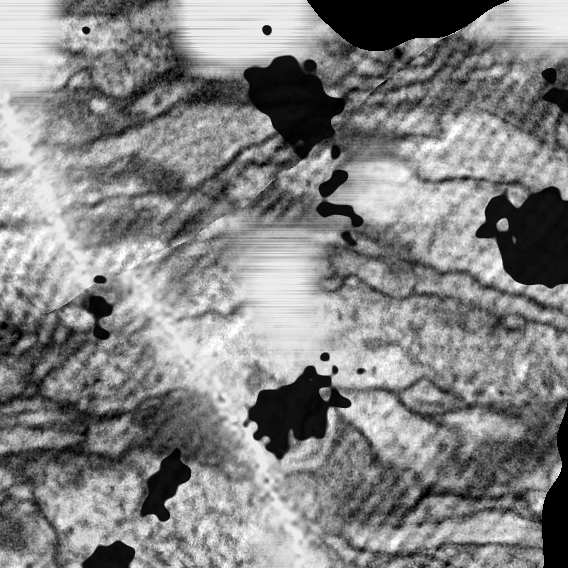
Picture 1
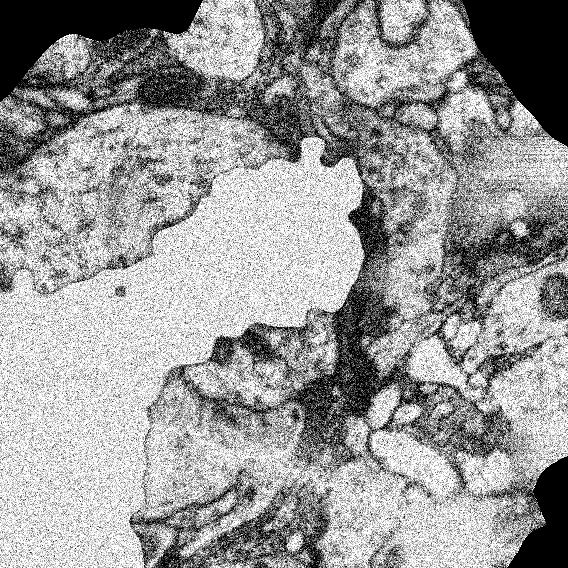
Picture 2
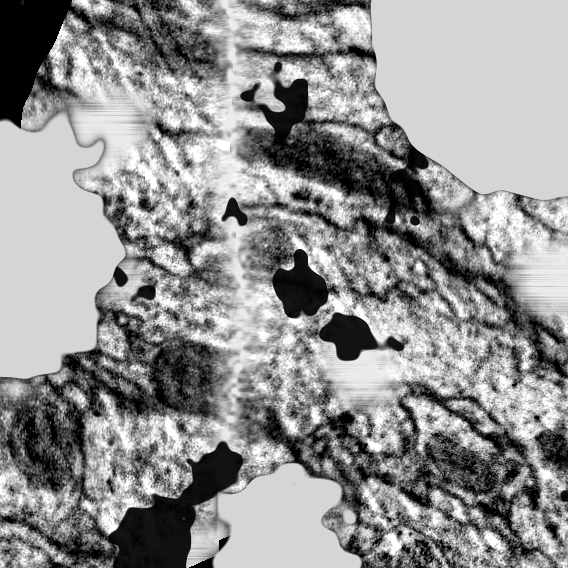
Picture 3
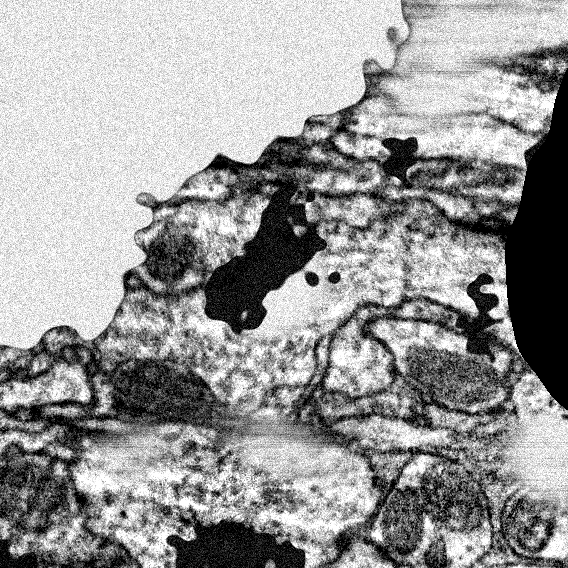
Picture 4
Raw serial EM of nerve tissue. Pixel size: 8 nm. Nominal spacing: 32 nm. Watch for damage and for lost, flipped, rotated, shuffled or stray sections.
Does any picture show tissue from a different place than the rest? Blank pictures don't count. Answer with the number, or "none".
2

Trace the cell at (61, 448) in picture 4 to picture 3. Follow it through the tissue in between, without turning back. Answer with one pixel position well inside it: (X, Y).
(75, 396)

